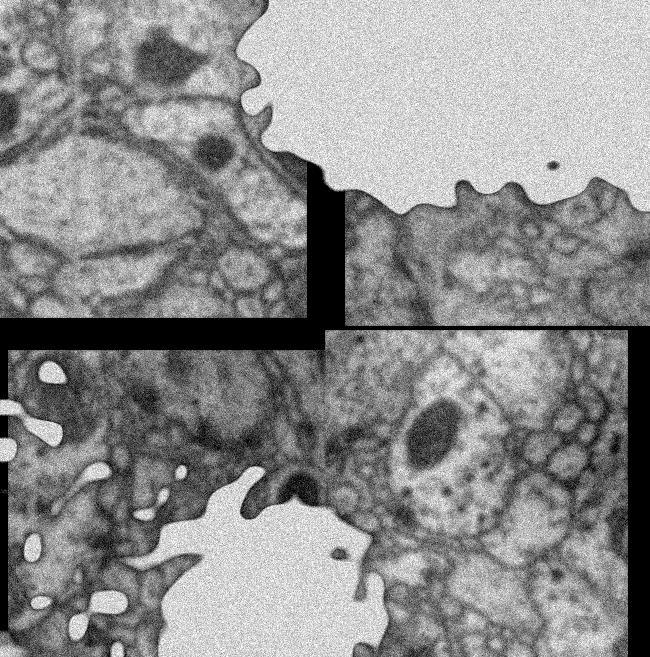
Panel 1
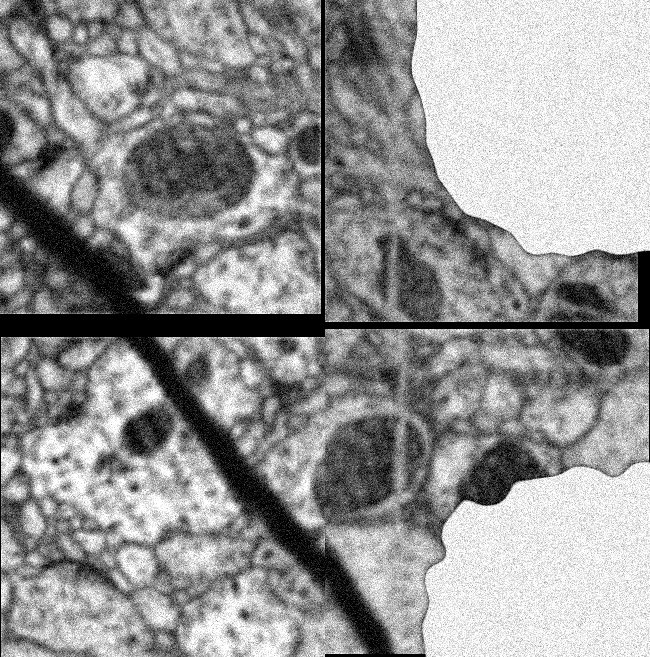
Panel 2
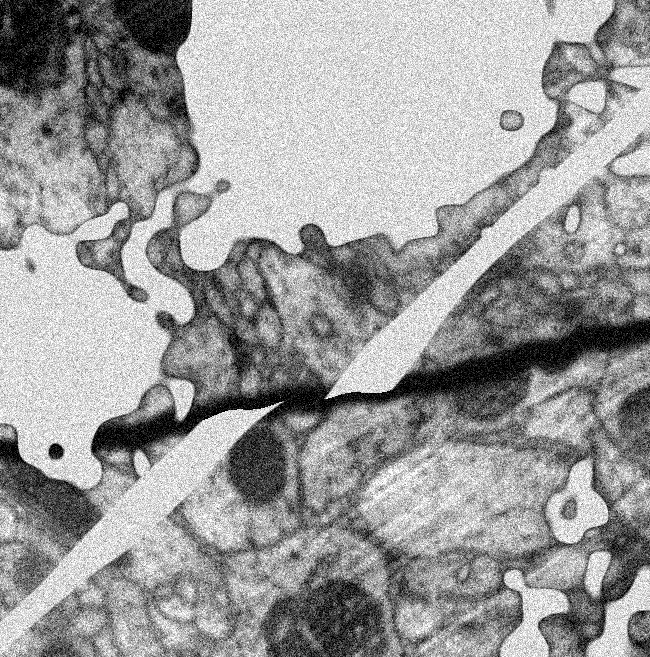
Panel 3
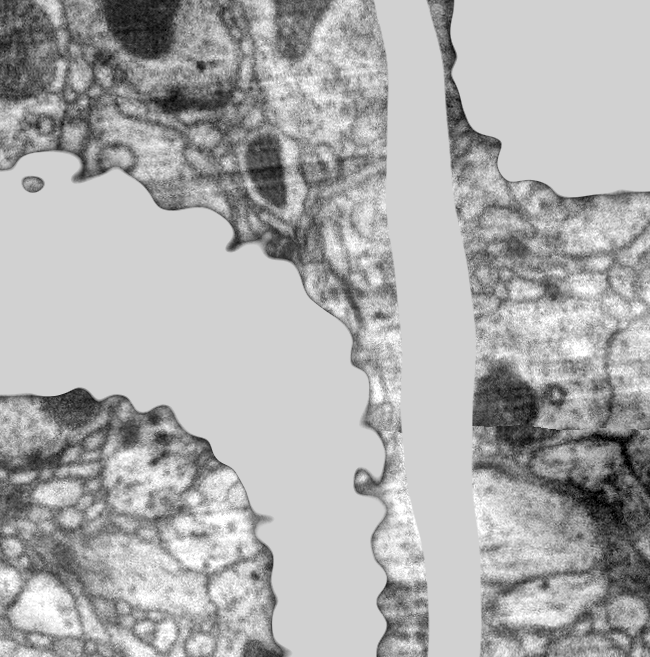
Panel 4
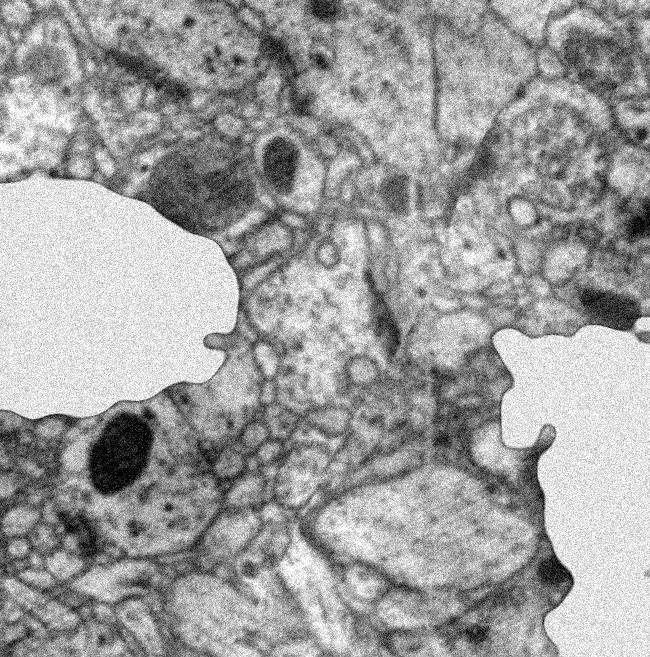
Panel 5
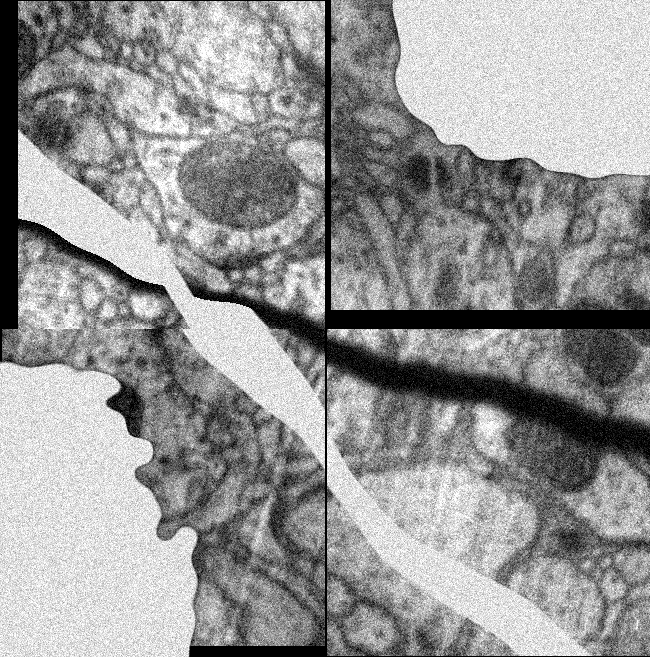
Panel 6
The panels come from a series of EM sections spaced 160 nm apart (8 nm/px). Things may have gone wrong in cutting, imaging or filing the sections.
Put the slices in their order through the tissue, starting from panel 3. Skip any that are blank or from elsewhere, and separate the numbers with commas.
3, 4, 1, 5, 6, 2

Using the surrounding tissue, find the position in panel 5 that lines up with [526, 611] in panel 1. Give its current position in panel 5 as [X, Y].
[215, 626]

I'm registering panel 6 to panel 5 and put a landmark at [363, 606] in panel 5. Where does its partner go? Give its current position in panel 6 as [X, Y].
[349, 619]

